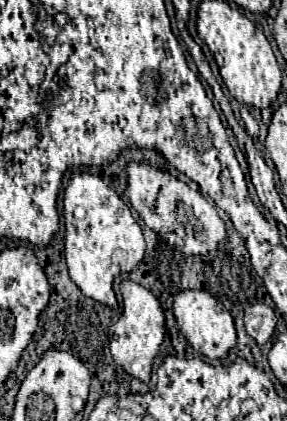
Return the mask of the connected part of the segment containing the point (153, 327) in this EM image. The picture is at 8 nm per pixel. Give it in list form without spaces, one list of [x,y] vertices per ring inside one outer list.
[[[125,279],[125,281],[121,281],[119,291],[123,295],[123,313],[107,329],[111,355],[113,355],[115,363],[121,365],[131,377],[137,377],[137,379],[149,383],[151,365],[153,365],[153,359],[155,359],[159,345],[163,343],[163,335],[165,335],[163,309],[159,305],[157,297],[151,291],[147,291],[145,287],[141,287],[139,283]]]

